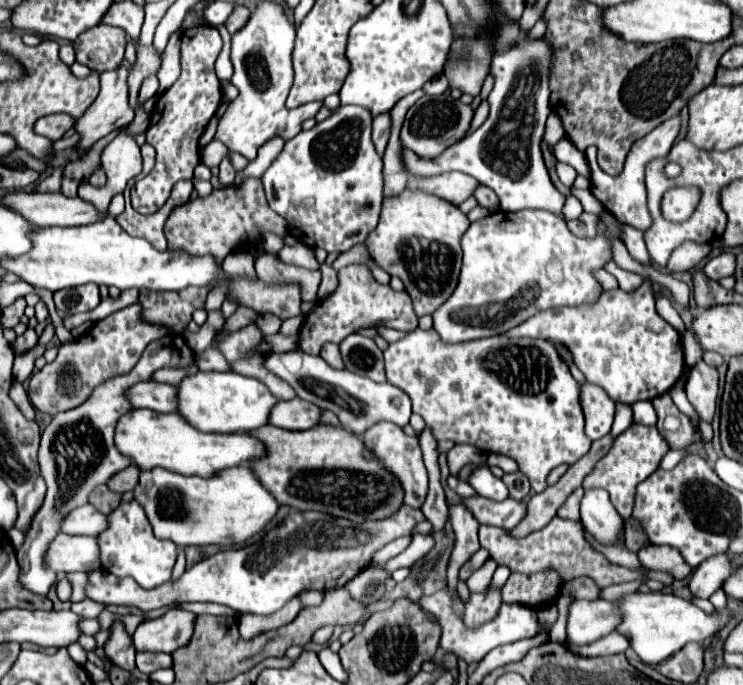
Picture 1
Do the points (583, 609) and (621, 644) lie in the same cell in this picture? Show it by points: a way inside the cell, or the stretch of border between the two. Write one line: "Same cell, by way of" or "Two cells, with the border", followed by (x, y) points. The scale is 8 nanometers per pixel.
Two cells, with the border (567, 640), (571, 644), (584, 646), (599, 640), (599, 638), (606, 636), (609, 632), (616, 631)

